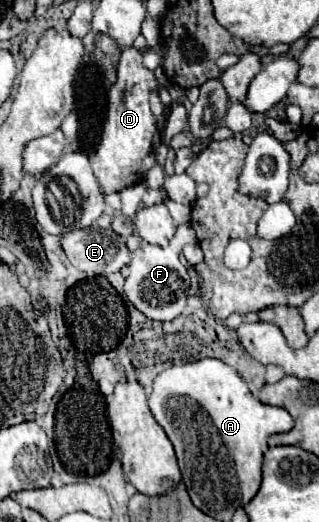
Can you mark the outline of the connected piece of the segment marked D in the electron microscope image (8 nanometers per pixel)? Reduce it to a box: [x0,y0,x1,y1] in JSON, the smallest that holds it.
[91,47,158,193]

